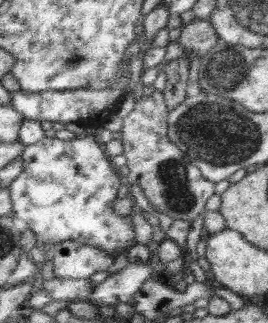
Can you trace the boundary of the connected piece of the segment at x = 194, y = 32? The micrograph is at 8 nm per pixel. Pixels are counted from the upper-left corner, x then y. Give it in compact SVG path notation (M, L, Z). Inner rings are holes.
M198 18L185 25L180 44L184 46L186 55L197 53L197 56L204 58L220 44L221 40L221 36L211 20Z

